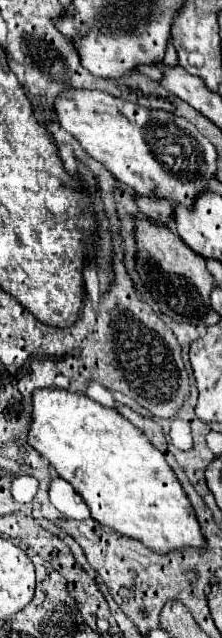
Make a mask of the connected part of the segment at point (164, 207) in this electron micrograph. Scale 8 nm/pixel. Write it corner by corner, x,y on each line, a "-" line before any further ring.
136,194
136,204
138,210
148,216
152,222
160,222
160,224
168,224
168,220
172,218
172,202
160,196
138,196

